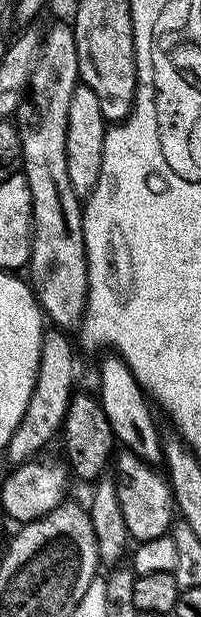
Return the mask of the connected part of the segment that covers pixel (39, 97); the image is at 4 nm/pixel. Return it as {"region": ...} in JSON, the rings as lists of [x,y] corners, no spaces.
{"region":[[[70,24],[55,25],[46,30],[43,47],[39,50],[39,60],[31,73],[29,86],[29,103],[24,103],[17,110],[17,128],[21,143],[21,172],[29,183],[33,199],[33,236],[31,239],[31,260],[29,284],[35,292],[35,300],[43,310],[43,316],[54,328],[64,331],[78,330],[83,324],[87,310],[87,248],[83,238],[83,209],[81,198],[73,191],[69,183],[67,170],[67,116],[69,99],[76,85],[80,84],[79,60],[75,46],[75,31]]]}

